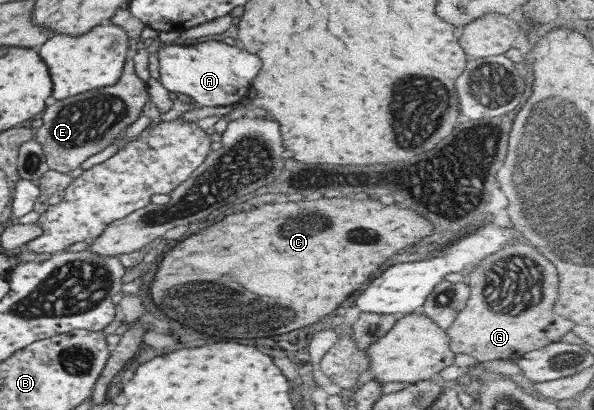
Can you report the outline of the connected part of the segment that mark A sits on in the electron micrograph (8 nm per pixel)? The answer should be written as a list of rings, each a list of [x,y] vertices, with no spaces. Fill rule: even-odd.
[[[208,40],[194,45],[165,45],[157,52],[160,84],[167,92],[180,92],[194,100],[197,106],[228,106],[241,102],[247,96],[252,79],[260,70],[260,60],[240,48],[236,42]]]

